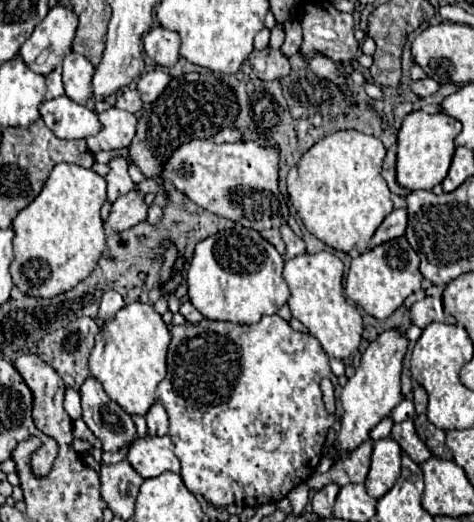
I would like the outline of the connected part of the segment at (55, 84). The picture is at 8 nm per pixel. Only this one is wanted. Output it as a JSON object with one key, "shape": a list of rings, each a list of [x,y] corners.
{"shape":[[[57,67],[55,71],[51,71],[49,75],[45,75],[45,79],[47,79],[47,93],[45,93],[45,99],[55,99],[55,97],[65,95],[63,81],[61,81],[61,69],[59,69],[59,67]]]}

